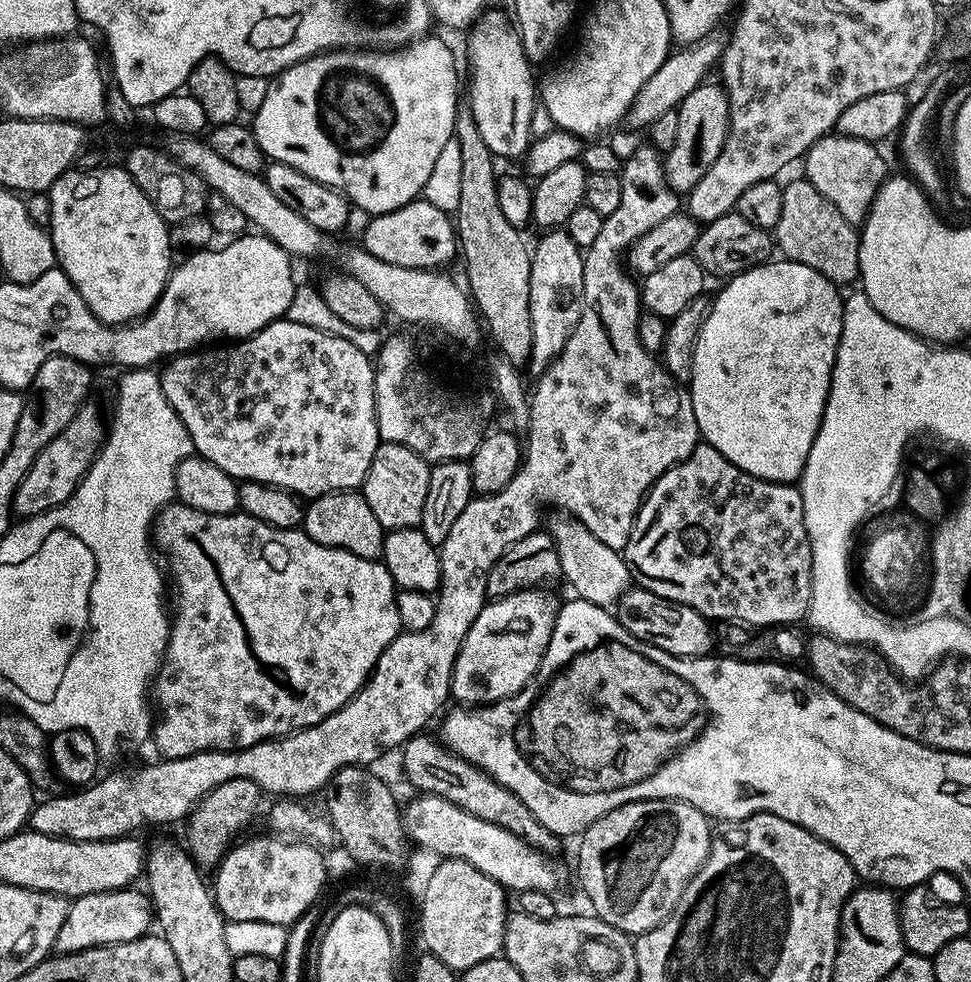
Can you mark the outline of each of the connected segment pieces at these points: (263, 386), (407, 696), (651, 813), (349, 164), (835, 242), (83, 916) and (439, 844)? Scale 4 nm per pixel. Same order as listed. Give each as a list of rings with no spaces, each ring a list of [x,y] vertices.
[[[286,318],[275,320],[268,324],[261,332],[252,336],[245,336],[239,342],[227,345],[228,349],[216,346],[213,352],[208,350],[193,350],[184,353],[183,356],[171,357],[163,365],[164,372],[159,373],[162,394],[166,394],[166,402],[174,406],[178,418],[186,426],[186,430],[192,439],[192,447],[195,455],[205,456],[218,470],[226,470],[238,482],[249,484],[269,484],[275,488],[283,488],[285,492],[291,492],[297,497],[315,498],[331,492],[347,492],[356,490],[363,485],[366,474],[370,470],[370,462],[374,454],[381,446],[380,431],[376,421],[376,403],[374,402],[374,390],[376,389],[376,370],[373,361],[358,346],[346,342],[346,338],[338,338],[326,334],[322,330],[310,330],[310,326],[298,326],[298,322],[290,322]]]
[[[652,146],[634,149],[629,156],[626,156],[618,175],[622,182],[620,206],[618,206],[618,210],[614,210],[614,214],[604,217],[602,231],[598,234],[598,239],[594,242],[594,246],[590,246],[584,252],[584,273],[582,274],[584,305],[582,306],[582,314],[578,318],[578,326],[574,326],[566,346],[562,346],[562,350],[556,355],[555,362],[535,381],[536,389],[531,389],[530,422],[526,429],[528,440],[526,436],[526,443],[522,448],[520,469],[516,471],[514,478],[510,478],[510,482],[506,482],[506,486],[502,490],[491,492],[489,496],[477,495],[473,498],[466,506],[466,510],[462,510],[462,515],[455,520],[454,527],[450,529],[450,534],[446,534],[446,542],[442,542],[438,546],[440,553],[440,587],[438,595],[435,597],[436,613],[433,621],[424,630],[418,630],[417,632],[401,631],[400,635],[394,638],[394,642],[390,642],[390,646],[386,646],[386,650],[382,650],[382,654],[378,658],[371,676],[360,687],[360,691],[352,699],[347,700],[337,712],[326,717],[321,724],[315,724],[312,728],[302,728],[299,732],[294,732],[287,736],[277,736],[274,740],[263,740],[254,746],[243,748],[242,750],[206,750],[198,754],[190,754],[186,758],[161,759],[159,761],[160,764],[148,764],[145,768],[138,769],[137,772],[116,772],[113,776],[106,777],[105,780],[103,778],[97,779],[95,782],[76,790],[73,796],[52,796],[49,800],[42,801],[41,804],[39,801],[33,807],[30,817],[31,831],[53,836],[59,840],[119,840],[135,833],[132,832],[135,828],[144,828],[147,824],[168,824],[171,820],[180,819],[183,821],[191,815],[196,805],[203,801],[204,796],[210,794],[215,787],[235,779],[250,779],[250,781],[260,787],[261,793],[268,795],[269,792],[272,798],[304,798],[307,792],[317,791],[316,793],[319,793],[327,785],[328,779],[339,768],[372,766],[372,763],[379,756],[386,755],[391,748],[399,749],[412,736],[421,735],[427,729],[424,727],[435,718],[436,711],[444,703],[449,703],[454,662],[458,658],[460,647],[470,630],[470,626],[474,626],[474,618],[478,618],[478,614],[482,614],[485,603],[489,599],[488,575],[490,570],[494,566],[494,562],[498,562],[498,558],[502,558],[502,554],[509,546],[522,538],[526,538],[530,533],[537,531],[541,527],[540,504],[553,504],[556,507],[553,509],[572,516],[578,522],[582,522],[582,526],[586,526],[586,530],[590,530],[590,534],[594,534],[594,538],[598,538],[598,542],[606,542],[606,546],[610,546],[615,552],[623,553],[626,542],[630,542],[630,530],[634,530],[634,522],[640,509],[640,503],[644,501],[645,496],[652,489],[652,484],[658,482],[658,478],[662,478],[662,474],[666,474],[666,470],[670,470],[674,466],[678,466],[678,462],[690,458],[690,454],[695,450],[696,445],[701,443],[702,437],[698,430],[698,418],[694,418],[691,391],[681,381],[673,378],[664,369],[663,363],[653,353],[648,352],[638,338],[638,322],[642,311],[640,290],[637,281],[633,279],[626,267],[626,253],[629,246],[634,242],[638,242],[638,238],[642,238],[642,234],[646,234],[646,230],[652,229],[653,226],[658,226],[658,222],[662,222],[664,219],[673,216],[675,212],[681,211],[682,200],[678,193],[666,182],[664,161],[661,153]]]
[[[639,800],[598,818],[579,837],[580,861],[576,864],[580,884],[592,903],[591,911],[630,938],[654,930],[672,913],[690,878],[706,862],[714,839],[711,826],[709,817],[681,800]]]
[[[429,34],[395,50],[333,50],[320,52],[316,56],[290,66],[269,83],[266,99],[251,117],[250,127],[258,138],[258,146],[262,146],[264,155],[269,161],[294,166],[294,170],[302,170],[302,174],[331,188],[337,188],[355,207],[357,204],[362,211],[368,212],[369,217],[374,217],[398,210],[423,193],[426,178],[430,178],[430,170],[434,170],[434,162],[438,154],[442,154],[442,146],[446,146],[446,142],[454,139],[457,107],[456,60],[452,57],[451,50],[435,34]]]
[[[799,179],[783,185],[782,215],[778,217],[778,226],[774,229],[774,244],[779,255],[802,266],[810,266],[810,270],[818,270],[818,274],[825,276],[834,285],[845,286],[844,284],[850,283],[851,280],[853,283],[860,274],[860,233],[857,225],[846,222],[846,218],[838,214],[838,206],[822,198],[822,194],[814,190],[808,179]]]
[[[129,886],[113,892],[99,892],[98,894],[75,897],[69,903],[68,913],[62,922],[62,930],[58,930],[55,951],[60,954],[84,952],[91,948],[134,942],[135,939],[149,935],[151,928],[148,927],[153,927],[154,924],[154,909],[147,891],[140,889],[139,892],[138,889],[139,887]]]
[[[420,794],[415,798],[417,800],[412,800],[406,804],[402,812],[406,825],[406,835],[413,845],[421,844],[422,847],[437,852],[437,857],[440,858],[470,862],[472,866],[478,866],[478,870],[482,870],[484,874],[490,874],[490,878],[494,878],[506,890],[511,890],[516,894],[526,890],[555,893],[556,888],[563,886],[564,872],[552,861],[555,859],[549,853],[539,852],[534,846],[522,842],[522,838],[510,834],[510,830],[506,830],[502,826],[494,826],[494,822],[482,822],[482,818],[474,818],[474,814],[454,806],[446,798],[427,794]]]

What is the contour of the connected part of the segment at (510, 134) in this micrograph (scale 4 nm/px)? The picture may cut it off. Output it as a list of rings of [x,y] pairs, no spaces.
[[[489,10],[480,13],[466,35],[468,68],[472,71],[466,104],[472,110],[474,122],[493,157],[505,156],[508,160],[523,157],[534,139],[532,115],[536,108],[538,112],[538,84],[535,79],[532,81],[533,65],[524,53],[519,31],[500,10]]]

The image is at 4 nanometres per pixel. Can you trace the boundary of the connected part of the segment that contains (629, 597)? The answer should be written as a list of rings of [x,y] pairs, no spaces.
[[[629,587],[615,605],[614,615],[623,628],[630,630],[630,634],[634,634],[634,638],[650,646],[658,646],[666,650],[666,654],[706,656],[713,651],[714,628],[705,616],[698,614],[698,610],[690,606],[675,604],[673,600],[662,598],[645,588]]]

